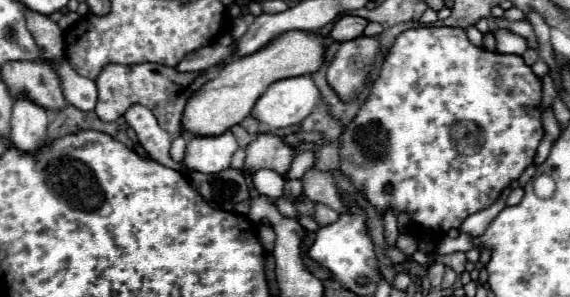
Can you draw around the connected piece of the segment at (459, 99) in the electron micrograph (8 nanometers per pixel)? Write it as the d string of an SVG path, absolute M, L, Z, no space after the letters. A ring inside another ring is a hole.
M421 26L421 28L409 28L405 32L401 32L393 46L389 48L383 64L381 64L381 72L377 76L377 80L371 84L369 96L367 100L361 104L357 116L343 128L341 132L341 140L339 140L339 156L341 156L341 172L353 182L353 186L365 194L367 202L377 210L377 214L393 210L395 214L411 214L411 222L415 226L417 232L421 234L429 234L435 240L443 238L447 234L447 230L451 228L459 228L463 224L463 220L469 214L475 214L479 210L489 208L497 196L501 194L501 190L505 190L513 180L517 180L523 170L527 166L533 164L535 154L537 154L537 146L545 134L543 130L543 122L541 122L541 114L543 114L543 80L539 76L535 76L535 72L531 70L531 66L525 64L523 56L517 54L499 54L499 52L491 52L485 46L475 46L469 42L465 30L459 28L451 28L451 26ZM459 120L471 120L475 122L485 136L485 144L479 148L479 152L467 156L467 154L459 154L457 150L453 150L453 140L449 136L449 130L455 122Z

